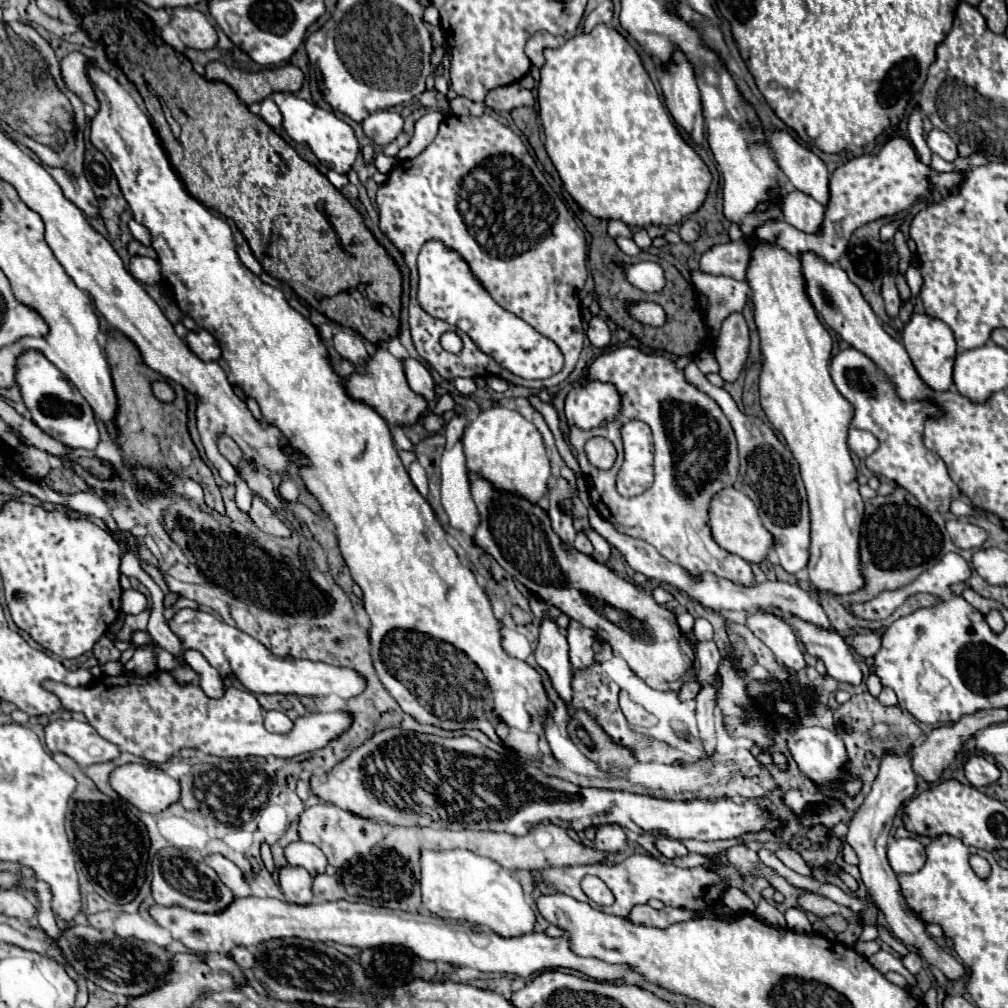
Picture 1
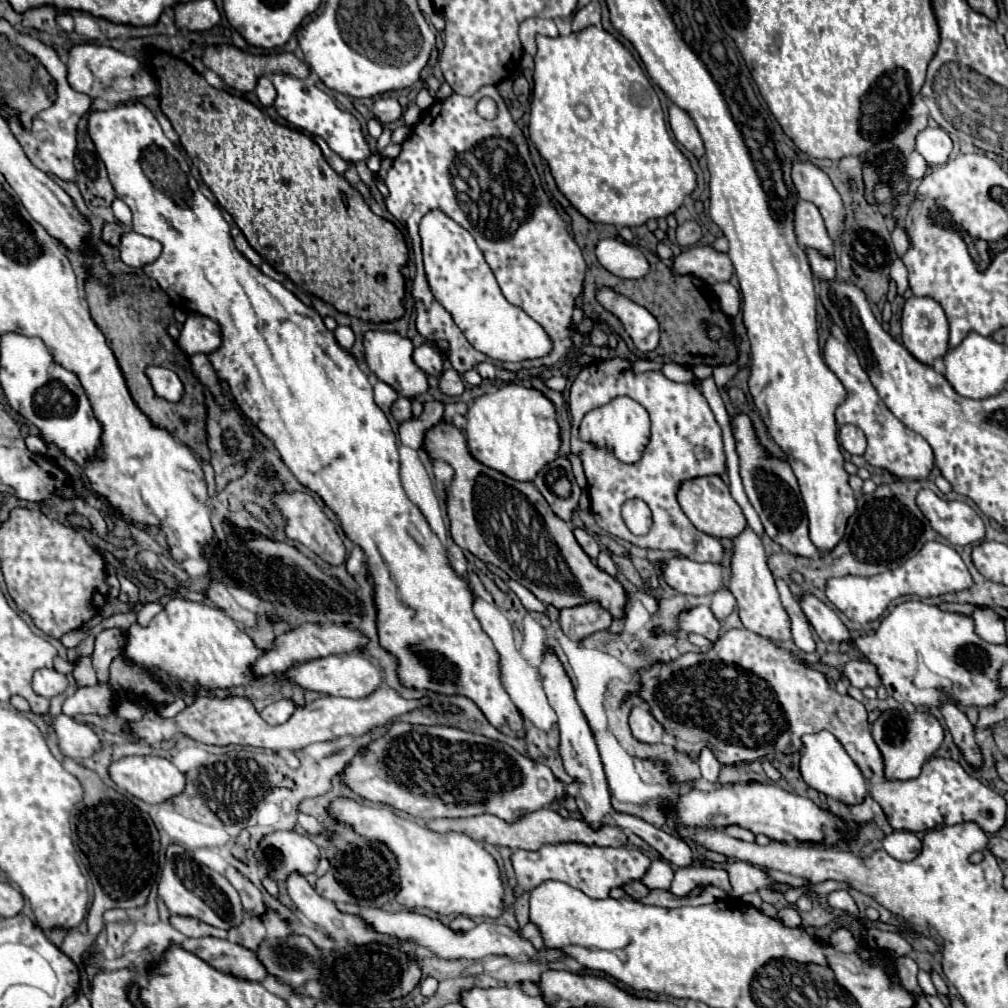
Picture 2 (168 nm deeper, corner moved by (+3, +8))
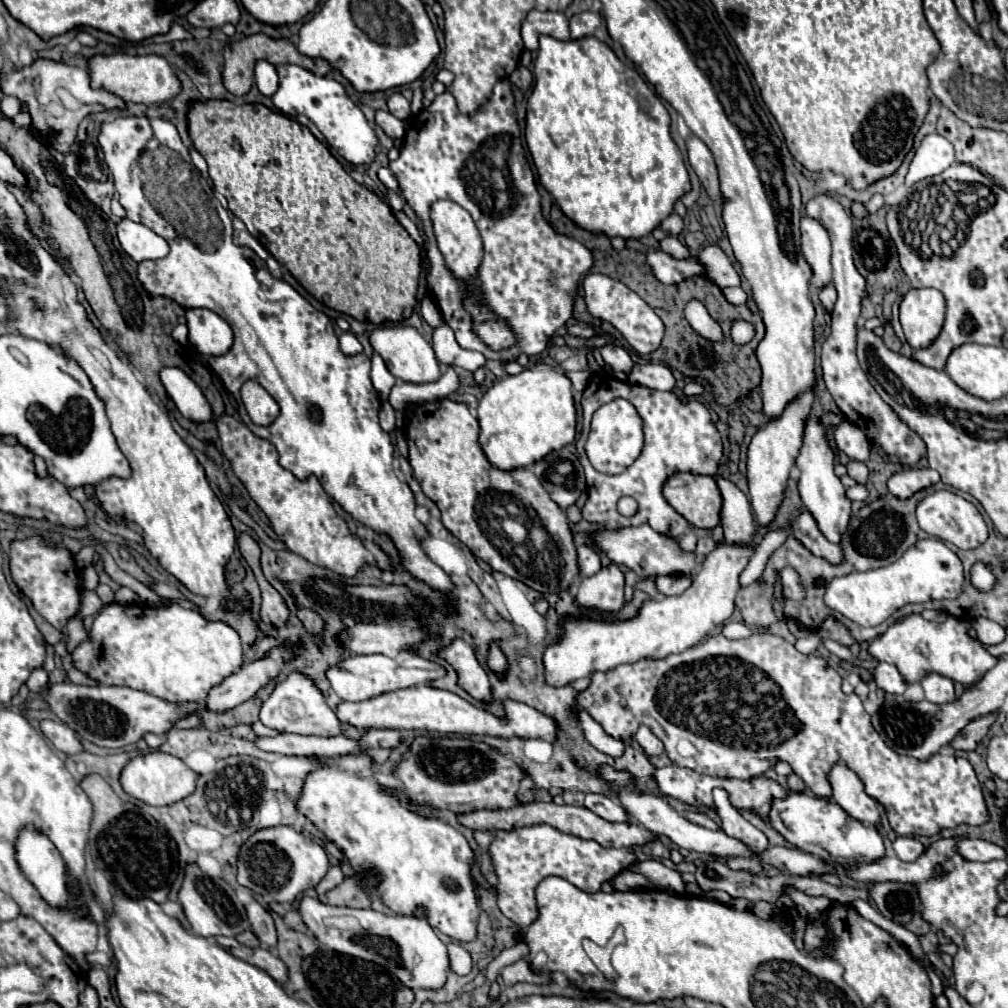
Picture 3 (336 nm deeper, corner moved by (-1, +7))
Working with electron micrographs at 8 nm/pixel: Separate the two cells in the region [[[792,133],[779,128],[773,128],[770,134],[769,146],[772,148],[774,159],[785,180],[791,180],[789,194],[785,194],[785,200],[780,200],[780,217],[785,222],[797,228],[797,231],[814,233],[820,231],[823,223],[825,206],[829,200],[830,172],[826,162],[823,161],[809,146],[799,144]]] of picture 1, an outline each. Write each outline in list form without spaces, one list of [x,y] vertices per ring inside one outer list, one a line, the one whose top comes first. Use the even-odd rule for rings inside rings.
[[[773,128],[770,134],[769,146],[772,148],[774,159],[778,165],[780,171],[783,173],[785,180],[791,180],[791,188],[794,188],[800,192],[805,192],[806,195],[811,196],[818,203],[826,206],[829,200],[829,179],[830,172],[827,169],[826,162],[823,161],[809,146],[799,144],[799,141],[795,140],[792,133],[785,130],[779,130],[779,128]]]
[[[794,188],[785,194],[785,200],[780,200],[780,217],[785,222],[797,228],[797,231],[814,233],[820,231],[823,223],[825,206]]]

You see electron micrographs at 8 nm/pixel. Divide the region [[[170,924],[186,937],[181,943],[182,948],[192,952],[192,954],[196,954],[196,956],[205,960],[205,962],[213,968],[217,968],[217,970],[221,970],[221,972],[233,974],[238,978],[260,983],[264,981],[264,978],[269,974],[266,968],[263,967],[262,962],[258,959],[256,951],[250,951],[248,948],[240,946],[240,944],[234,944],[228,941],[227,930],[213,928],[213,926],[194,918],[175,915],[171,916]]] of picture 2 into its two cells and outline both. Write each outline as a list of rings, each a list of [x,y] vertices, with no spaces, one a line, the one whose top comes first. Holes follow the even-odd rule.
[[[172,915],[170,924],[179,930],[185,937],[191,938],[203,938],[203,937],[214,937],[227,939],[227,930],[221,930],[219,928],[213,928],[209,924],[200,922],[194,918],[187,918],[183,916]]]
[[[186,937],[181,946],[205,960],[213,968],[238,978],[261,983],[269,974],[258,959],[256,951],[230,943],[228,939]]]

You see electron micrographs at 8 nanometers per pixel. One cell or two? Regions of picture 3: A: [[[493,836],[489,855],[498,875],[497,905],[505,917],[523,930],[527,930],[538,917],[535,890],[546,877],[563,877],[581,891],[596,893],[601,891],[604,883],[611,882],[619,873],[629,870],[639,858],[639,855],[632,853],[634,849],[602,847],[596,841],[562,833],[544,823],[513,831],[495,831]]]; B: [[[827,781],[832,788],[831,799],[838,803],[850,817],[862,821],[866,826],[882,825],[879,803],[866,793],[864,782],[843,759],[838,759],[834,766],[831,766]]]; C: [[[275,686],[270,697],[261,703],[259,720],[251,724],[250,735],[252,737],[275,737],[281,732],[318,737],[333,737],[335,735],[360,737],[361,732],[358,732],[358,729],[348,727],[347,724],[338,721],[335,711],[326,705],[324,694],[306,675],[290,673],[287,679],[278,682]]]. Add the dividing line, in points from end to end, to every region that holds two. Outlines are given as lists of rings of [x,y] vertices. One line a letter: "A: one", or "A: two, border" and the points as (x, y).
A: one
B: one
C: two, border (258, 720), (267, 726), (276, 728), (280, 732)

